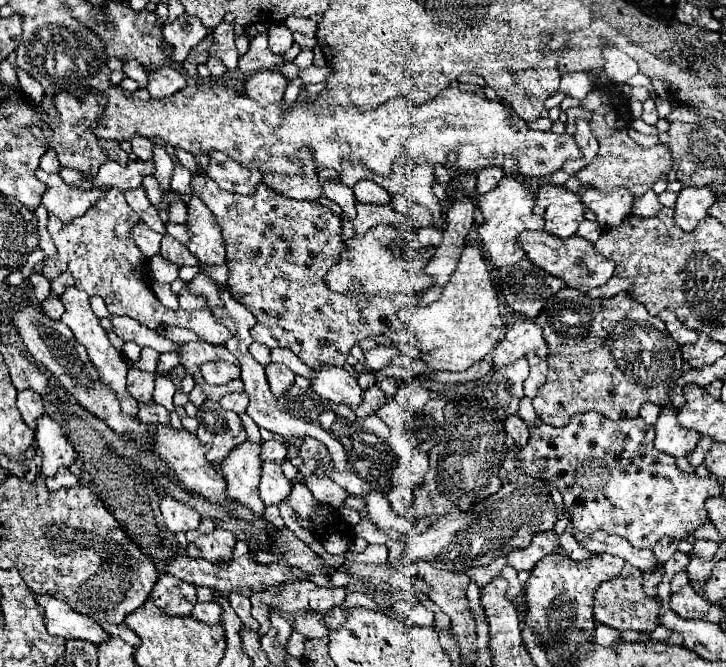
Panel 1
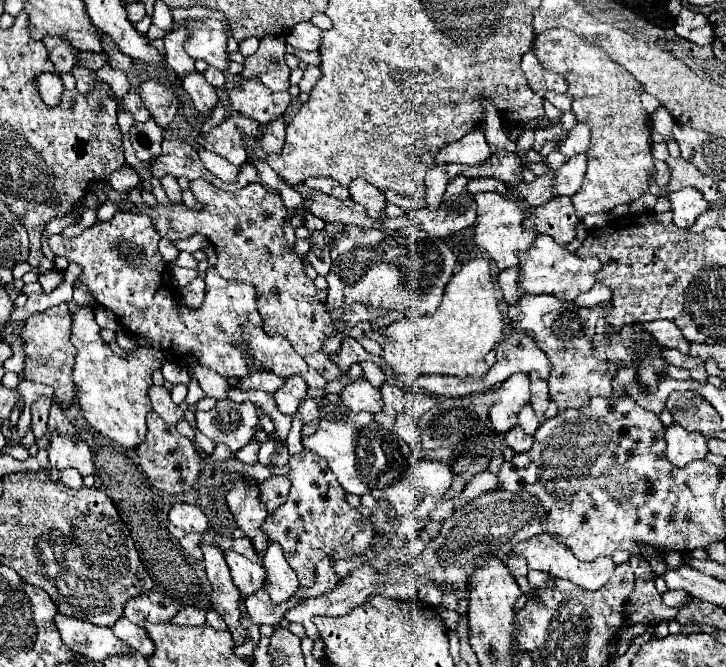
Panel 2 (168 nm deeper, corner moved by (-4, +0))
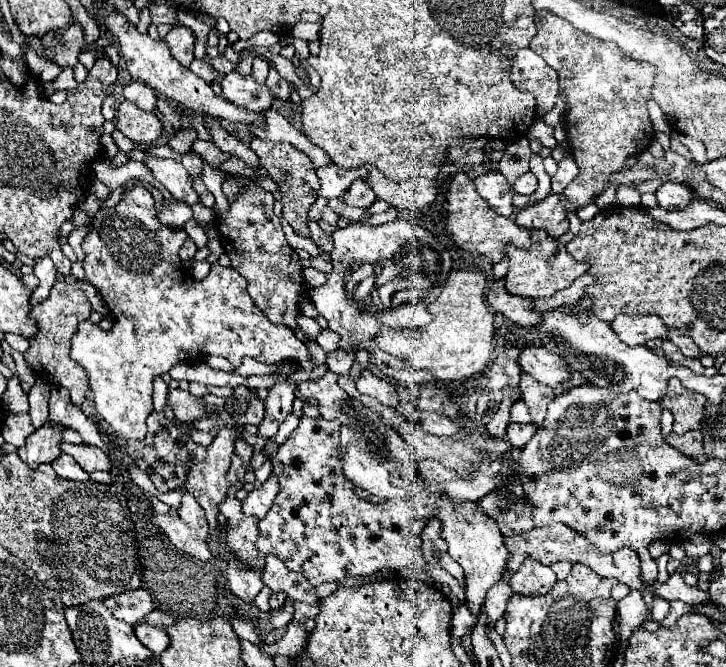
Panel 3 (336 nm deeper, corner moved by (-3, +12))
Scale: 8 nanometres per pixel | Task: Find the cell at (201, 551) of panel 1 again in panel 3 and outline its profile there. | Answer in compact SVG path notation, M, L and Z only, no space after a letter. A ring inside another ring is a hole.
M230 556L230 560L228 560L228 582L230 582L230 590L232 590L232 594L236 594L240 600L244 600L244 602L248 602L248 604L252 604L254 602L254 598L256 598L256 594L262 590L262 570L256 570L256 568L252 568L252 572L240 572L240 568L236 568L236 562L232 560L232 556Z

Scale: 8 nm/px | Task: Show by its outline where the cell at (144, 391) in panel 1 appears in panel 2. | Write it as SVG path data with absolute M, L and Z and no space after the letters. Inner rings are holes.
M151 386L149 388L149 398L151 398L151 406L153 410L165 418L165 422L169 424L177 424L183 418L183 410L171 400L169 390L165 390L163 386Z

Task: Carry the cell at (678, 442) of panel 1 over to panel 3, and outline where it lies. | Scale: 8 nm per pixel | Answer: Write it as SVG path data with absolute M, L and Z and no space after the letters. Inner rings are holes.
M692 430L692 432L686 432L682 436L672 432L666 436L666 442L672 448L676 448L678 452L682 452L684 456L692 458L696 464L704 464L708 460L704 450L702 450L702 432L700 430Z

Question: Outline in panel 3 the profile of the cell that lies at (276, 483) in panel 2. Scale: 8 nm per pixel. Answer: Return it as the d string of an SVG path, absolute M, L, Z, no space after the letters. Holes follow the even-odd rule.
M270 476L260 488L252 490L252 492L248 494L248 498L242 502L244 514L256 516L256 518L264 518L266 512L268 512L268 508L270 508L272 502L274 502L276 490L278 490L276 480L272 480L272 476Z

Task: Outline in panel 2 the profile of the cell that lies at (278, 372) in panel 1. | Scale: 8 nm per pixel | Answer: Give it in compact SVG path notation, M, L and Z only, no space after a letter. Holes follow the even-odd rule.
M289 376L285 378L285 384L273 394L273 398L283 414L293 416L299 402L305 398L305 392L307 392L307 384L301 380L301 376Z

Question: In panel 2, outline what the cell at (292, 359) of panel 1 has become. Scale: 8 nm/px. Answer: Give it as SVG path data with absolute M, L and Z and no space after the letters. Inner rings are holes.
M119 210L111 220L107 222L97 222L91 228L87 228L83 234L75 236L75 238L65 238L61 234L51 234L49 236L49 248L53 250L55 256L63 256L73 264L79 264L83 274L81 280L87 284L87 288L93 292L95 300L105 306L107 310L113 310L115 316L119 316L123 328L127 328L129 332L135 334L137 344L141 346L137 352L127 354L127 358L123 358L123 364L103 364L103 366L79 366L81 362L75 364L73 370L73 380L75 380L75 388L77 388L77 402L79 408L85 416L85 420L103 436L111 438L113 442L125 446L125 448L137 448L147 434L145 428L145 416L151 410L151 402L147 396L147 390L151 386L151 372L159 366L163 366L163 362L169 358L169 354L187 354L193 352L199 360L201 366L211 368L215 372L219 372L223 378L243 378L249 374L249 368L245 364L243 358L243 350L235 348L235 342L247 342L251 346L251 354L257 358L257 362L261 362L263 370L271 370L281 378L299 374L305 384L309 388L323 388L325 386L325 378L315 372L311 366L305 364L305 360L293 350L293 346L283 338L283 336L267 336L263 332L263 320L261 314L257 310L257 292L251 284L239 284L233 280L227 280L219 276L214 268L206 271L206 299L201 308L187 308L183 304L179 304L177 294L173 292L171 280L169 286L165 286L165 262L163 256L157 250L157 242L161 240L159 232L153 226L151 216L147 214L137 214L131 210Z

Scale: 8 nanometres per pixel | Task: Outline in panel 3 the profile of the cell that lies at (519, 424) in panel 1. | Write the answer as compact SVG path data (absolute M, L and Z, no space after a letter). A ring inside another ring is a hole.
M510 424L508 430L506 430L506 440L514 448L524 448L532 440L534 434L536 434L534 424Z

